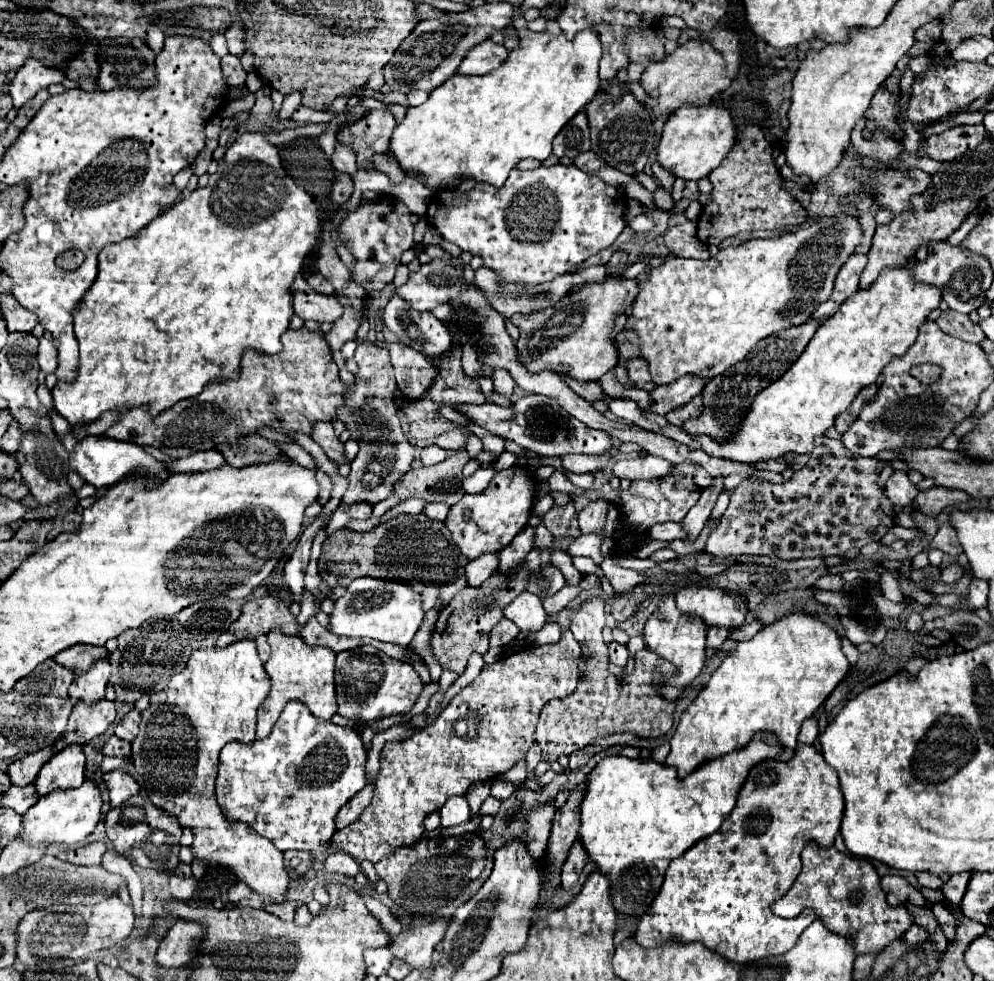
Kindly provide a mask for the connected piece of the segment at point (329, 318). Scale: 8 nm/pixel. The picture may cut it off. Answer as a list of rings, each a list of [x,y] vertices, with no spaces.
[[[298,276],[294,280],[294,312],[302,320],[314,322],[336,322],[344,314],[344,306],[334,294],[318,294],[304,286],[304,278]]]

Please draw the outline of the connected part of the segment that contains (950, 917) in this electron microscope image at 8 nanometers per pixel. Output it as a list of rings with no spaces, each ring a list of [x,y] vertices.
[[[934,904],[932,912],[938,918],[938,922],[940,922],[946,938],[954,940],[954,934],[956,934],[956,914],[948,906],[944,906],[944,904]]]

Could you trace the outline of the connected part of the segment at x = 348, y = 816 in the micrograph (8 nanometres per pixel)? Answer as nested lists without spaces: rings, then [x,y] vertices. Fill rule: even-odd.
[[[370,778],[366,782],[366,788],[362,788],[362,792],[358,792],[358,796],[354,796],[354,800],[348,800],[346,808],[342,808],[338,812],[338,816],[336,816],[337,830],[341,830],[344,826],[348,826],[350,822],[354,822],[362,814],[362,810],[370,804],[370,800],[374,796],[374,780],[376,778]]]

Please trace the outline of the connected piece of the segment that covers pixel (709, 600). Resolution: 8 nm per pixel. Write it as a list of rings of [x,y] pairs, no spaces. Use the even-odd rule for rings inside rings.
[[[688,586],[676,594],[678,610],[688,618],[700,618],[706,626],[736,630],[746,622],[746,604],[742,596],[722,590]]]

